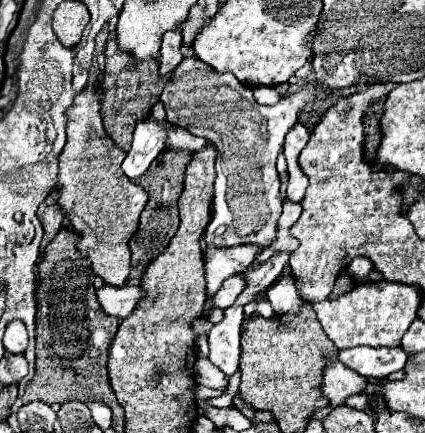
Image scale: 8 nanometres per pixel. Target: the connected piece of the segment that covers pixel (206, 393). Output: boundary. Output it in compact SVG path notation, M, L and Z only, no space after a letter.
M203 385L195 386L195 398L196 400L207 400L207 398L215 398L219 396L223 396L227 392L227 386L223 388L223 390L211 390L206 389Z

